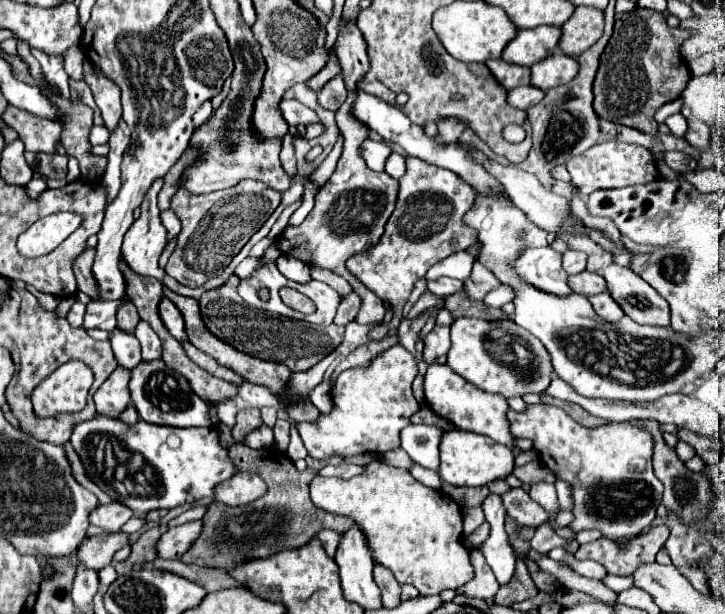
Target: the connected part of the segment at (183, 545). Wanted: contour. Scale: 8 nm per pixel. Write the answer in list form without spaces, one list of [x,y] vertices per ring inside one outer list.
[[[200,520],[186,522],[182,526],[170,528],[156,544],[160,558],[182,558],[184,552],[188,552],[188,546],[196,542],[196,534],[200,534],[200,526],[204,526]]]

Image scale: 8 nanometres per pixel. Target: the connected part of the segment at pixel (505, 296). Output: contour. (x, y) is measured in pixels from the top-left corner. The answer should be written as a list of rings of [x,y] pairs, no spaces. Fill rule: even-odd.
[[[498,286],[496,290],[492,290],[492,292],[486,294],[484,304],[490,306],[490,308],[500,308],[500,306],[504,306],[510,300],[512,300],[512,290],[508,286]]]

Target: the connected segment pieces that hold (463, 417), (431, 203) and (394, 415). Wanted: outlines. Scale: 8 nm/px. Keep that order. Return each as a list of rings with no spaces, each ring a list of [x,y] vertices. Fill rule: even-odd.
[[[434,362],[434,364],[428,366],[428,372],[424,376],[424,396],[426,396],[426,402],[430,404],[430,408],[440,418],[454,424],[456,428],[490,436],[498,444],[508,446],[514,454],[524,452],[514,444],[516,436],[510,432],[510,426],[508,426],[508,418],[506,418],[508,408],[510,408],[508,402],[504,398],[500,398],[498,394],[488,394],[488,392],[472,386],[468,380],[460,378],[454,370],[450,370],[446,364],[436,364]]]
[[[406,156],[406,164],[408,170],[400,178],[396,210],[392,212],[380,242],[372,250],[348,260],[348,270],[352,270],[352,274],[378,298],[392,306],[390,324],[376,326],[369,334],[370,340],[381,340],[391,328],[400,324],[402,308],[410,298],[412,286],[428,272],[430,266],[454,252],[470,248],[476,242],[476,232],[462,224],[462,216],[472,206],[476,196],[472,188],[450,170],[428,166],[426,162],[420,162],[420,158]]]
[[[400,344],[378,354],[368,366],[344,370],[332,388],[332,412],[320,414],[314,430],[308,428],[308,422],[298,424],[308,454],[318,460],[330,460],[334,456],[350,458],[356,454],[382,454],[398,448],[400,430],[410,424],[410,416],[418,410],[418,402],[410,390],[416,372],[416,358]]]

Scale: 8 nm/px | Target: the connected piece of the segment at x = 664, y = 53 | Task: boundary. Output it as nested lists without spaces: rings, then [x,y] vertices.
[[[636,8],[628,14],[616,14],[614,34],[600,56],[592,84],[596,114],[644,134],[656,134],[658,124],[652,118],[652,108],[656,112],[666,102],[676,100],[690,80],[690,70],[678,54],[678,46],[688,36],[688,30],[668,28],[664,16],[656,10]]]

